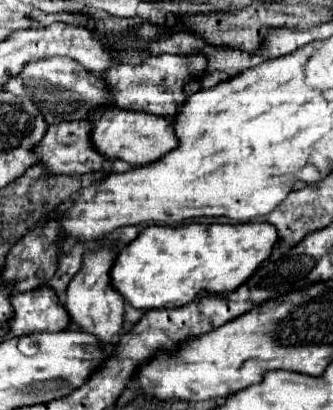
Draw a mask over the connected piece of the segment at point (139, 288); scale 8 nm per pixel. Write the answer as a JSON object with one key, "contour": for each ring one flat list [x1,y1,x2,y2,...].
{"contour":[[215,222,215,224,183,224,183,226,177,226,177,228,171,228,171,226,147,226,133,242,129,242,119,254,117,254,117,260,111,268,111,286,135,308,139,310,151,310,151,308,179,308,183,304,189,304,199,292,215,292,215,294,221,294,221,292,229,292,229,290,235,290,237,286,241,286,253,272,255,268,269,258,271,250,273,250,273,244,277,242,277,230,275,226,267,224,267,222,243,222,243,224,221,224,221,222]]}

